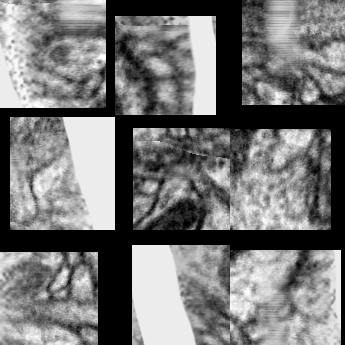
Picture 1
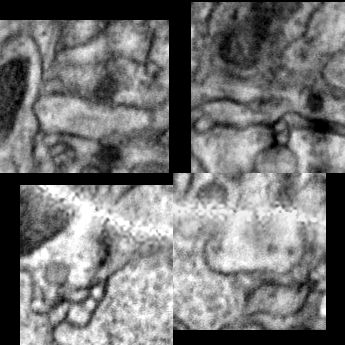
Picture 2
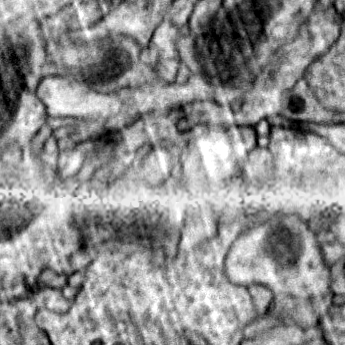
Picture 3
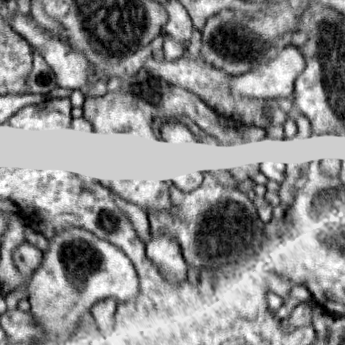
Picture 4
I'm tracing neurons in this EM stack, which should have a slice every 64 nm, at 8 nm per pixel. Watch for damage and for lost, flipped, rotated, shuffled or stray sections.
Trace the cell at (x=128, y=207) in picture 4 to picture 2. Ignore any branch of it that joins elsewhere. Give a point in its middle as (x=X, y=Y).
(x=181, y=178)

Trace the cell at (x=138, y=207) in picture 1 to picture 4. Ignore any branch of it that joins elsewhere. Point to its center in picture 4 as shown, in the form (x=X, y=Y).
(x=163, y=252)

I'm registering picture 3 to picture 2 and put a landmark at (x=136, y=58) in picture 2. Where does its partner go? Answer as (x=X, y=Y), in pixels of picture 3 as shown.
(x=140, y=41)

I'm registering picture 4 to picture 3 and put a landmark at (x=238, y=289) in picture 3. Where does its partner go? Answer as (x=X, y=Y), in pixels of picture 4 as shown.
(x=126, y=309)

